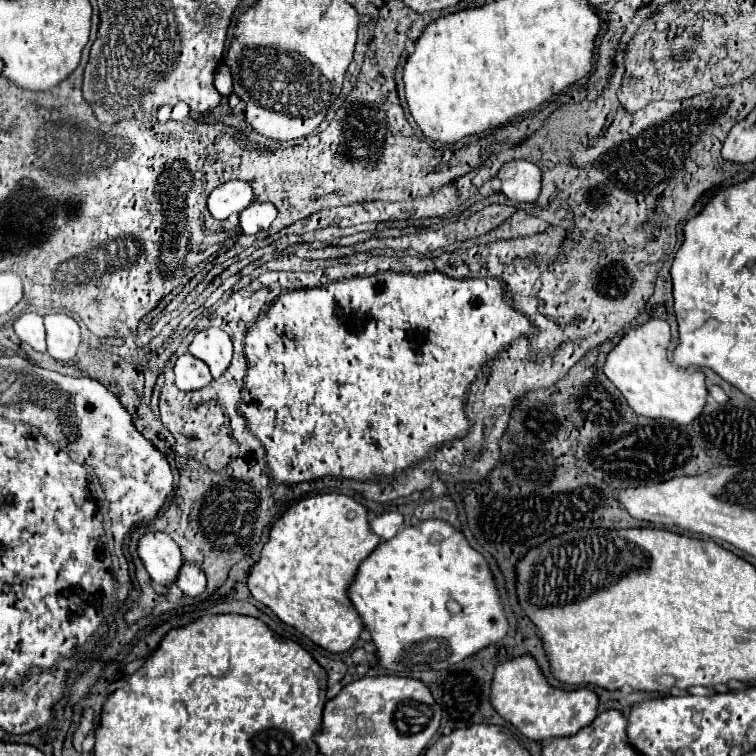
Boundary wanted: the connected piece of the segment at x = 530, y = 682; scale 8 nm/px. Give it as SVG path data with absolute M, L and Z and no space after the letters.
M522 655L496 667L492 681L492 707L526 737L544 741L550 737L568 737L594 721L598 713L598 695L592 689L564 691L552 687L532 655Z

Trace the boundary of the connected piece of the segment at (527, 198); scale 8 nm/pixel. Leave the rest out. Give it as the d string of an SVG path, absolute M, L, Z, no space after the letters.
M508 161L498 171L502 193L514 203L536 203L542 189L542 171L530 161Z

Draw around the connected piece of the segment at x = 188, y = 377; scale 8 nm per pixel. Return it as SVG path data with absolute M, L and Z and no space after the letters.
M184 353L176 359L174 373L176 373L176 387L180 391L196 391L206 387L212 381L206 363L192 357L190 353Z

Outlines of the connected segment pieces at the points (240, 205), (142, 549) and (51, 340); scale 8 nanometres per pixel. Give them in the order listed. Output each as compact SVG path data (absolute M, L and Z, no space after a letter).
M226 181L208 197L208 209L216 219L228 219L232 213L242 213L254 201L252 187L246 181Z
M146 533L140 539L138 555L154 583L162 587L176 583L176 575L180 573L184 559L180 555L180 547L166 533Z
M64 313L44 317L48 353L58 361L70 361L80 345L80 325Z

